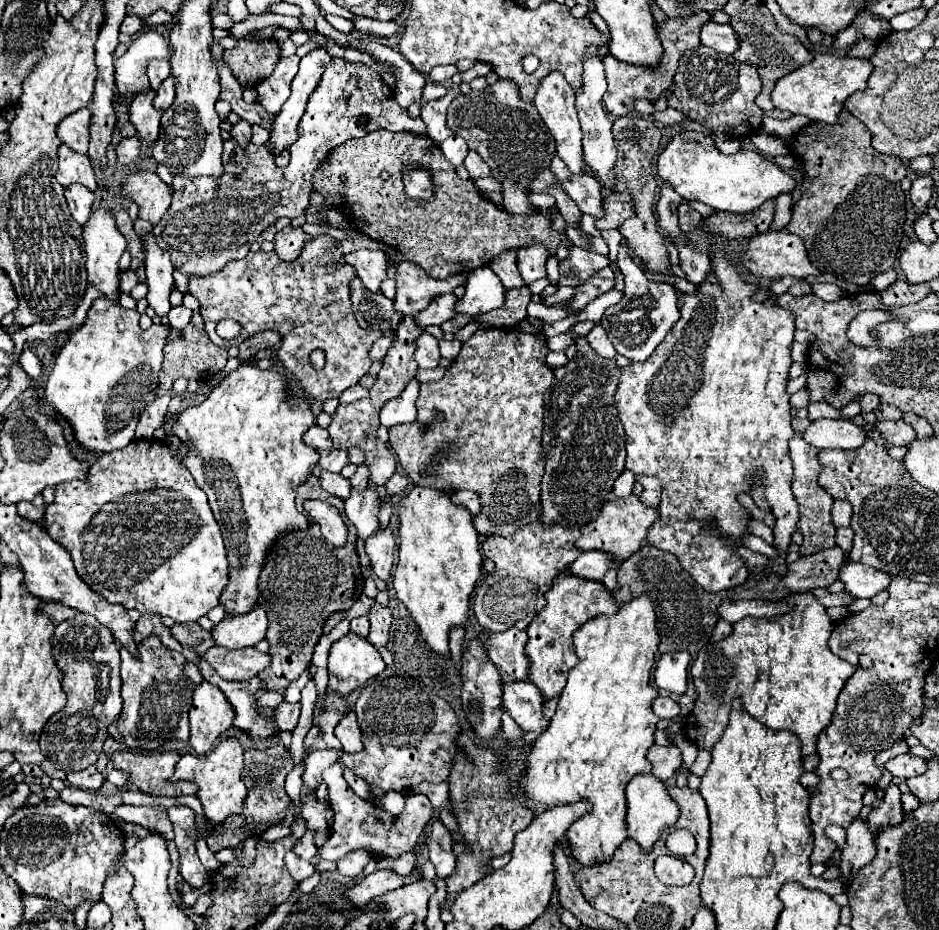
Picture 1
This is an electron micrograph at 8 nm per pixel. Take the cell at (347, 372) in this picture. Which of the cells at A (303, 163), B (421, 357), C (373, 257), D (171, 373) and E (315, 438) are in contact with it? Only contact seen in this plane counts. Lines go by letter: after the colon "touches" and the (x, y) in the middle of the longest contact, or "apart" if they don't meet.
A: touches (220, 269)
B: apart
C: touches (349, 265)
D: touches (208, 335)
E: apart

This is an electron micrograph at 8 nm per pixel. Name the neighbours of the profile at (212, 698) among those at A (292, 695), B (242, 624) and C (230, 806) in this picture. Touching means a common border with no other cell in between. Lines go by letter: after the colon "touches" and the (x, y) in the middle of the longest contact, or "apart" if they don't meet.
A: apart
B: apart
C: touches (205, 754)

